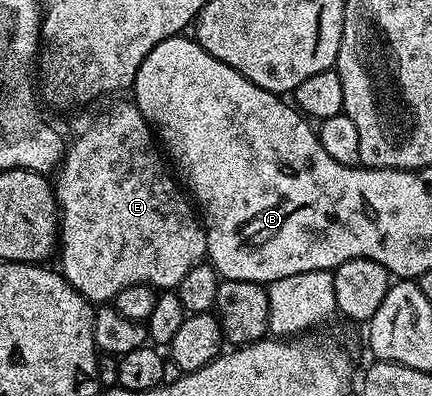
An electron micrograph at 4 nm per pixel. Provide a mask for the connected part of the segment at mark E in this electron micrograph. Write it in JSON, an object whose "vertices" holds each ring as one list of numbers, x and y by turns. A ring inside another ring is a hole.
{"vertices":[[127,100,127,102,117,103,108,114,101,115,72,146,70,143,66,147,63,161,59,163,57,173,53,178,53,189,61,215,61,241,57,246,58,269,64,280,74,290,81,292,81,296,85,296,87,301,92,304,110,303,119,292,125,292,130,286,148,285,159,292,174,291,181,284,181,280,185,280,185,276,189,276,189,272,207,258,207,231,203,229,200,215,197,213,192,199,181,189,176,175,169,169,150,124,141,116,134,101]]}

